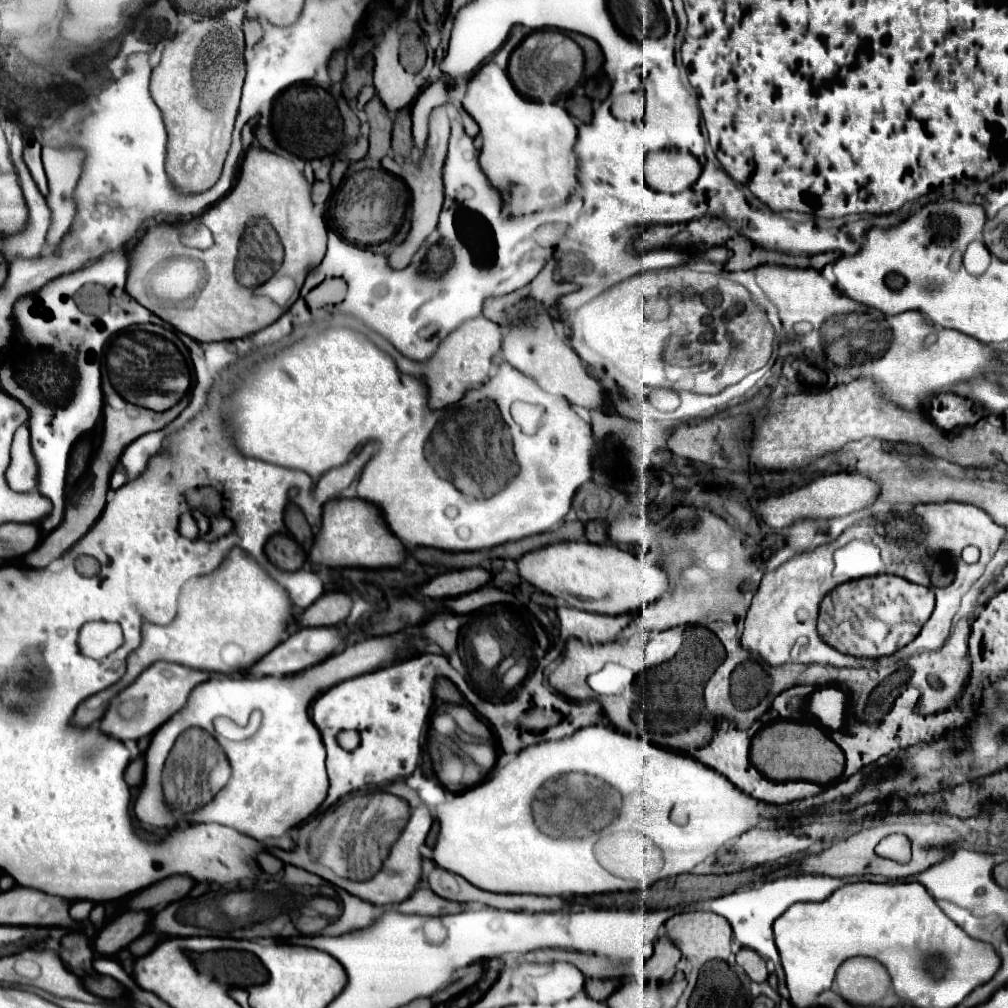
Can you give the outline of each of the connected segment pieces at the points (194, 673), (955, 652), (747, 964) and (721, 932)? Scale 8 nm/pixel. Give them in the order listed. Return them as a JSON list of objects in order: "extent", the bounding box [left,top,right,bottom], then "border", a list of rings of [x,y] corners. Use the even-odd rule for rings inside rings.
[{"extent":[98,661,212,741],"border":[[[164,661],[152,663],[152,667],[144,669],[134,683],[130,683],[116,697],[112,697],[112,701],[106,707],[104,717],[98,721],[98,729],[102,733],[106,733],[108,737],[114,737],[114,739],[120,739],[120,741],[128,741],[128,739],[138,741],[140,737],[152,735],[160,725],[164,725],[172,715],[176,715],[176,711],[180,711],[186,705],[190,691],[196,685],[208,681],[210,677],[212,677],[210,671],[198,671],[198,669],[178,665],[178,663],[164,663]],[[128,699],[140,699],[144,703],[144,709],[142,709],[142,713],[136,721],[124,721],[118,715],[118,705],[128,701]]]},{"extent":[906,619,970,715],"border":[[[962,619],[954,633],[950,635],[950,639],[946,641],[946,645],[938,651],[932,651],[932,653],[922,653],[922,655],[914,655],[910,659],[906,659],[906,665],[912,667],[912,677],[910,677],[910,685],[914,685],[920,693],[922,693],[922,699],[920,699],[920,705],[918,705],[918,711],[922,715],[928,715],[928,713],[938,713],[938,711],[944,711],[948,709],[952,703],[956,703],[956,699],[962,695],[962,689],[964,689],[964,683],[968,681],[968,675],[970,675],[970,661],[968,661],[968,629],[970,629],[970,623],[968,619]],[[928,673],[938,673],[938,679],[940,679],[940,689],[932,689],[928,685]]]},{"extent":[736,949,768,983],"border":[[[740,949],[736,953],[736,963],[748,973],[748,977],[756,983],[764,983],[768,979],[768,969],[766,963],[760,955],[756,955],[756,951],[752,949]]]},{"extent":[666,911,732,971],"border":[[[694,911],[694,913],[680,913],[674,915],[666,921],[666,933],[672,939],[672,943],[682,951],[682,955],[686,959],[690,959],[690,963],[694,965],[694,971],[700,971],[702,967],[706,967],[712,959],[728,959],[730,957],[730,943],[732,943],[732,929],[730,923],[716,915],[716,913],[708,913],[708,911]]]}]

